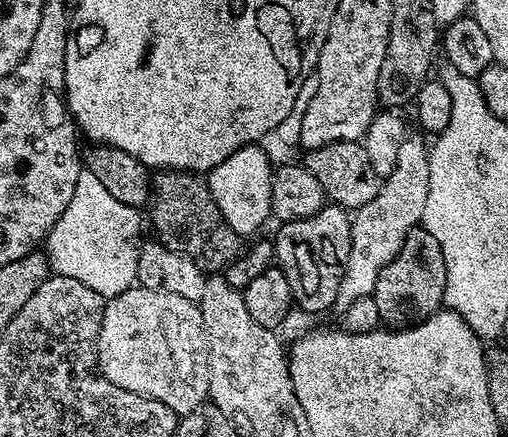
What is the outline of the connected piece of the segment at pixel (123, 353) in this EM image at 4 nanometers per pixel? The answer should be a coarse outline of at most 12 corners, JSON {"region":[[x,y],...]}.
{"region":[[138,285],[103,308],[97,367],[169,405],[209,399],[199,304]]}

